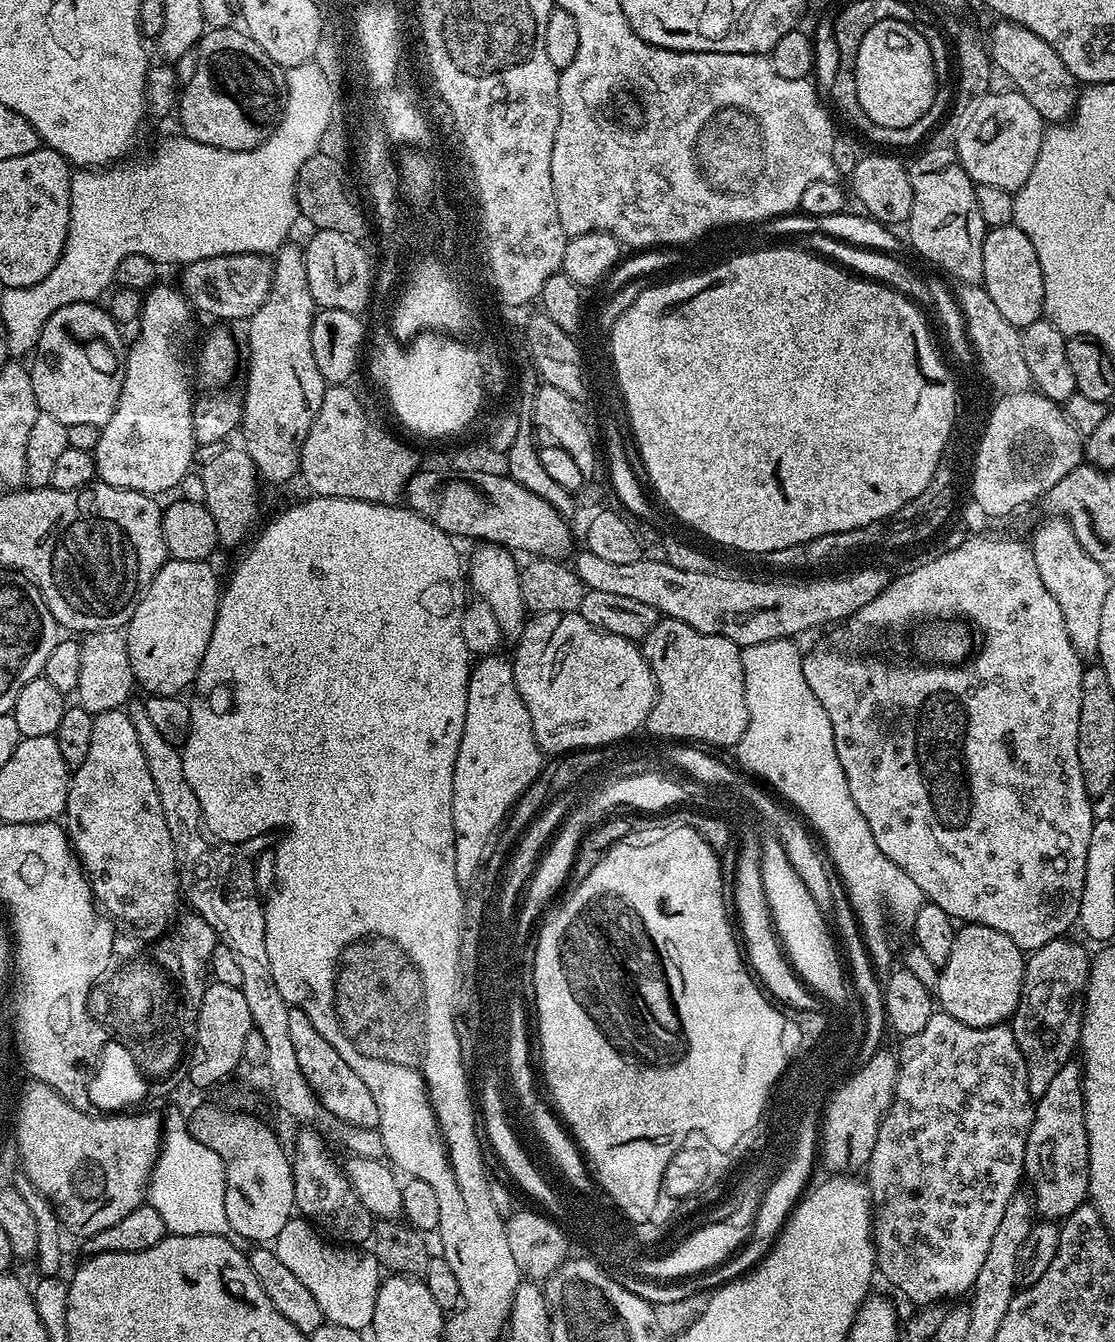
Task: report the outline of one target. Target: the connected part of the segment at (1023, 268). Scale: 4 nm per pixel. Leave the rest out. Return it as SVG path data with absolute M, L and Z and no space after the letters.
M1014 222L985 231L982 242L982 274L982 287L986 294L990 294L990 299L1005 316L1006 322L1022 329L1044 316L1046 289L1042 278L1042 266L1038 262L1038 254L1030 238L1026 238L1026 234L1022 234L1022 230Z

